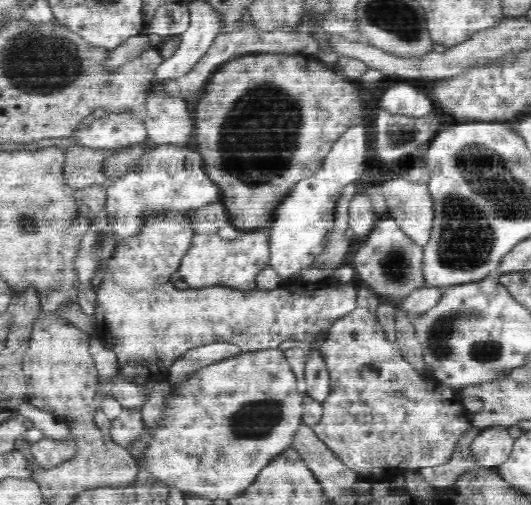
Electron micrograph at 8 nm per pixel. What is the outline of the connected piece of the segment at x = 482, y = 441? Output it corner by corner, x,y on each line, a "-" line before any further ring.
484,428
470,445
473,459
483,468
498,468
509,459
514,444
507,429

